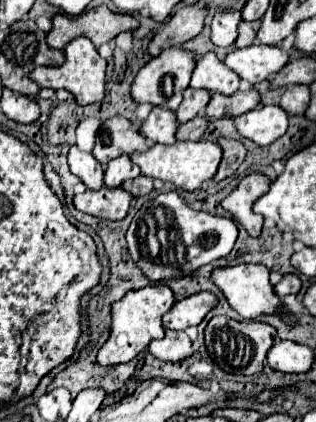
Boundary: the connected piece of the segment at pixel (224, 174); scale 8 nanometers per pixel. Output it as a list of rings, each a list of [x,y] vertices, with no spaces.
[[[218,138],[218,144],[222,146],[222,162],[220,162],[220,168],[214,176],[216,182],[228,178],[230,174],[236,172],[236,168],[242,164],[242,160],[246,158],[246,148],[240,140],[232,140],[232,138]]]

